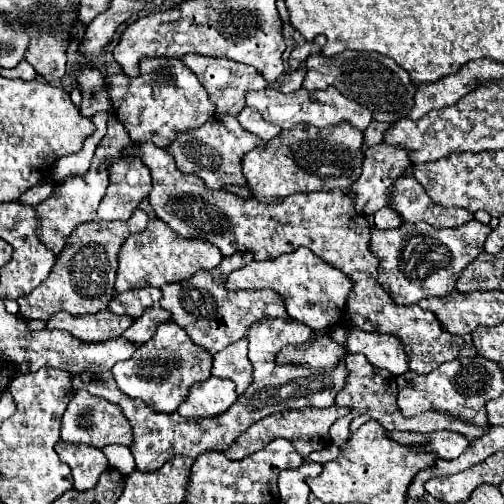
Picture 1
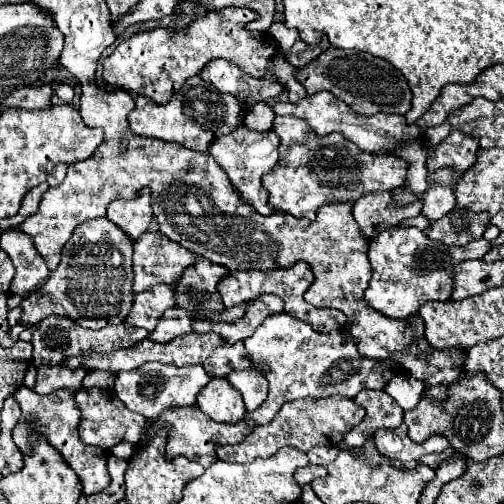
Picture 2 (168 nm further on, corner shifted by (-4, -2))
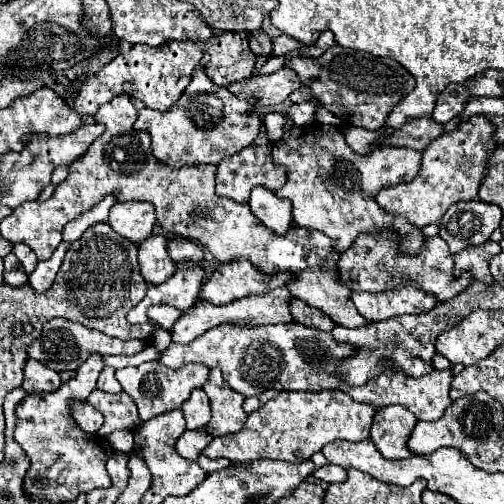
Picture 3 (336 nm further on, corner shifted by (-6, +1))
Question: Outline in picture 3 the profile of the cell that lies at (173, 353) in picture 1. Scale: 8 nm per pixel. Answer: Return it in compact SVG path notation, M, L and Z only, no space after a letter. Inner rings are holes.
M146 362L136 368L116 370L116 380L122 384L124 392L136 402L138 414L142 416L142 420L150 420L158 414L180 408L192 390L204 386L204 382L208 380L208 372L210 370L204 364L186 364L178 370L172 370L172 368L166 368L164 364L158 364L158 362Z

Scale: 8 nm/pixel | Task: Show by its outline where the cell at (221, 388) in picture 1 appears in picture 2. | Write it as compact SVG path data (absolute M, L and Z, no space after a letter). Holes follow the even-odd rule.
M210 379L210 383L200 389L196 403L202 413L218 423L238 423L246 415L242 395L226 379Z

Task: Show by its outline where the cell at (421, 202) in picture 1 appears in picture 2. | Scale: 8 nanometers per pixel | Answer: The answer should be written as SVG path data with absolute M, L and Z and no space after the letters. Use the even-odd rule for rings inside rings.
M456 205L452 213L442 217L440 221L432 221L428 237L454 245L454 247L464 247L474 239L480 239L484 231L490 227L490 215L488 213L472 213L468 209L462 209Z

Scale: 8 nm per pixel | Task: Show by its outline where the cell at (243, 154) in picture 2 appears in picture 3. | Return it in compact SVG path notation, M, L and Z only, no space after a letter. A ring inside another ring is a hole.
M256 186L252 190L252 196L248 200L254 216L266 224L270 230L284 234L286 228L292 226L292 204L290 202L282 202L280 198L276 198L270 190Z

